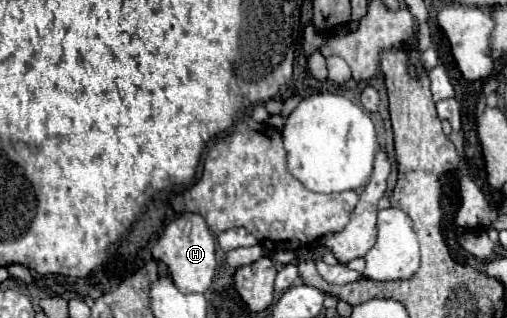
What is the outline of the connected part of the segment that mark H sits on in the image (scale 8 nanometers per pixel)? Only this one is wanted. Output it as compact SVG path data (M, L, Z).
M186 213L166 225L162 237L154 243L152 255L156 261L168 265L172 281L184 293L204 293L210 289L216 275L216 241L200 215Z

